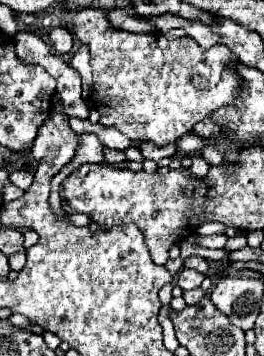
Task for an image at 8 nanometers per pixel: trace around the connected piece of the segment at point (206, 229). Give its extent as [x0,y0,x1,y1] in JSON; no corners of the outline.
[197,222,226,236]

